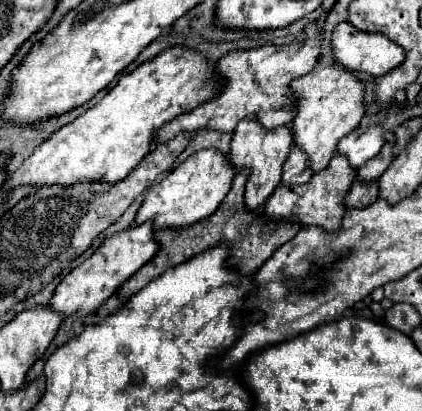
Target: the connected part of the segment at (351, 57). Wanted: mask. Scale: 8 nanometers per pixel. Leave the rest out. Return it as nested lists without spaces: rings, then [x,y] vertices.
[[[341,22],[335,28],[331,48],[333,48],[337,64],[341,64],[343,68],[347,68],[351,72],[365,72],[375,78],[389,74],[391,70],[395,70],[399,64],[405,62],[405,50],[401,46],[397,46],[389,40],[383,46],[383,36],[379,32],[361,32],[357,28],[353,28],[349,22]]]

